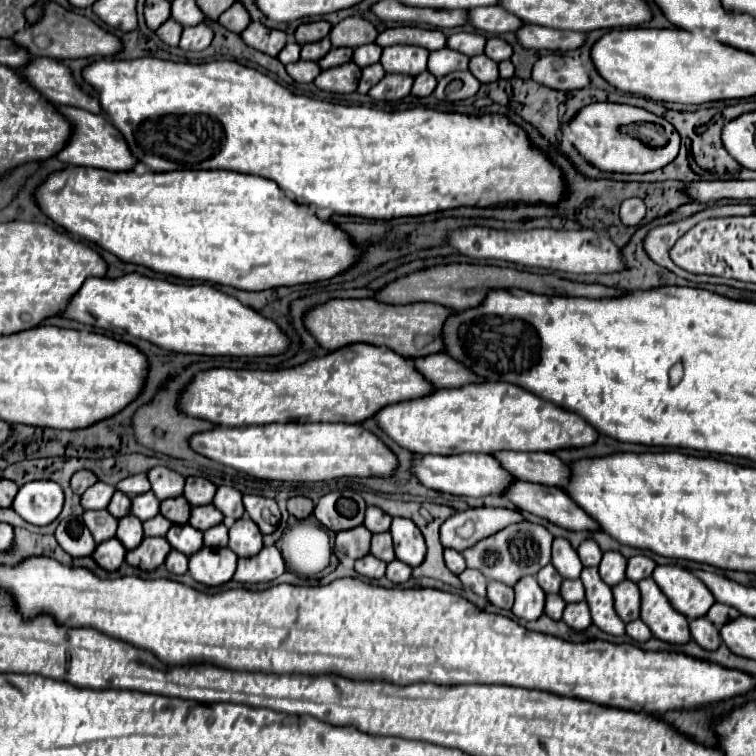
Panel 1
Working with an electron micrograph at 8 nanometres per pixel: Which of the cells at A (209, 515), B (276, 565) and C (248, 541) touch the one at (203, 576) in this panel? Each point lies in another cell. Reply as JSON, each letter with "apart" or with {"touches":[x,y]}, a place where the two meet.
{"A":"apart","B":{"touches":[235,569]},"C":{"touches":[233,551]}}

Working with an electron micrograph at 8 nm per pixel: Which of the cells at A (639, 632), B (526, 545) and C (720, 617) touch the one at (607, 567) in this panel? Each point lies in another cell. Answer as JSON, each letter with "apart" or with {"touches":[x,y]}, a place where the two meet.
{"A":"apart","B":"apart","C":"apart"}

